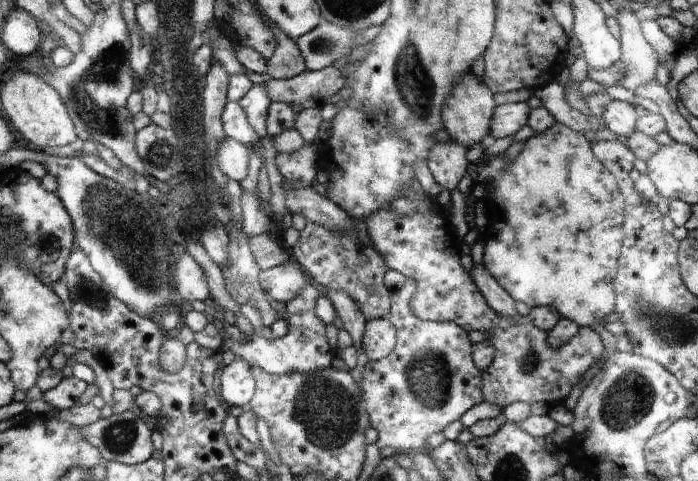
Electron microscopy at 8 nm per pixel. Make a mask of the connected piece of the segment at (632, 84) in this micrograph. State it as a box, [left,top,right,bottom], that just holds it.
[616,10,659,93]

